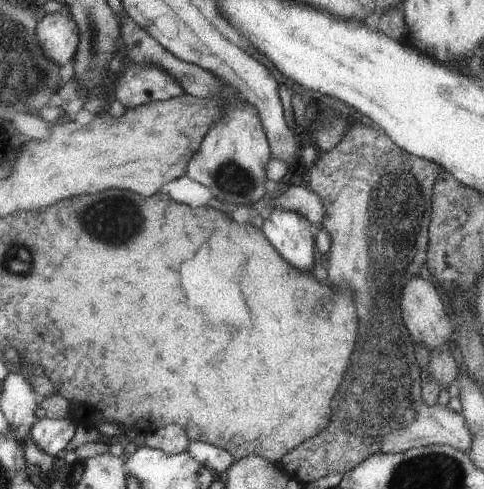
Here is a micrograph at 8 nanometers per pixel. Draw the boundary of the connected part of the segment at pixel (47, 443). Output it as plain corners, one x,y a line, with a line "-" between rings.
47,416
38,420
31,429
33,440
53,456
66,449
68,443
74,439
74,435
76,425
73,425
68,418
56,420

